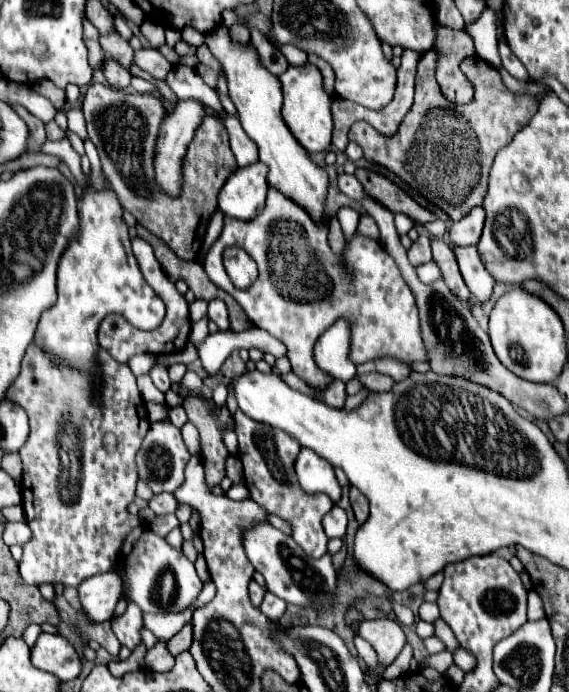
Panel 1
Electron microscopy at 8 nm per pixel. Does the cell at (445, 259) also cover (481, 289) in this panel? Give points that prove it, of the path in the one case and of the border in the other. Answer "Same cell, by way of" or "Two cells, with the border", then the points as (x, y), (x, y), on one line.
Two cells, with the border (453, 246), (453, 252), (458, 262), (460, 273), (470, 293), (473, 295), (474, 302)

